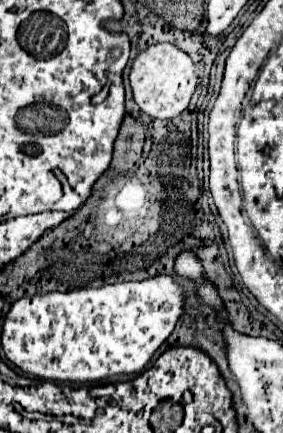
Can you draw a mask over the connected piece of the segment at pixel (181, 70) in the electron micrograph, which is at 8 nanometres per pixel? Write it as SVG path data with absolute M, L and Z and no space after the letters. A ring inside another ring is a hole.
M165 42L151 45L149 49L137 55L129 79L135 103L141 107L143 113L155 119L171 119L177 117L183 109L187 109L197 85L195 65L191 57L185 51L177 49L174 44Z

